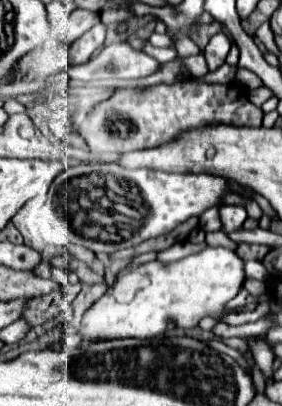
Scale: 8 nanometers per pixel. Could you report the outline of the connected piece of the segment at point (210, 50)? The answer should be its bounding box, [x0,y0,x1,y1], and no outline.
[204,33,230,71]

